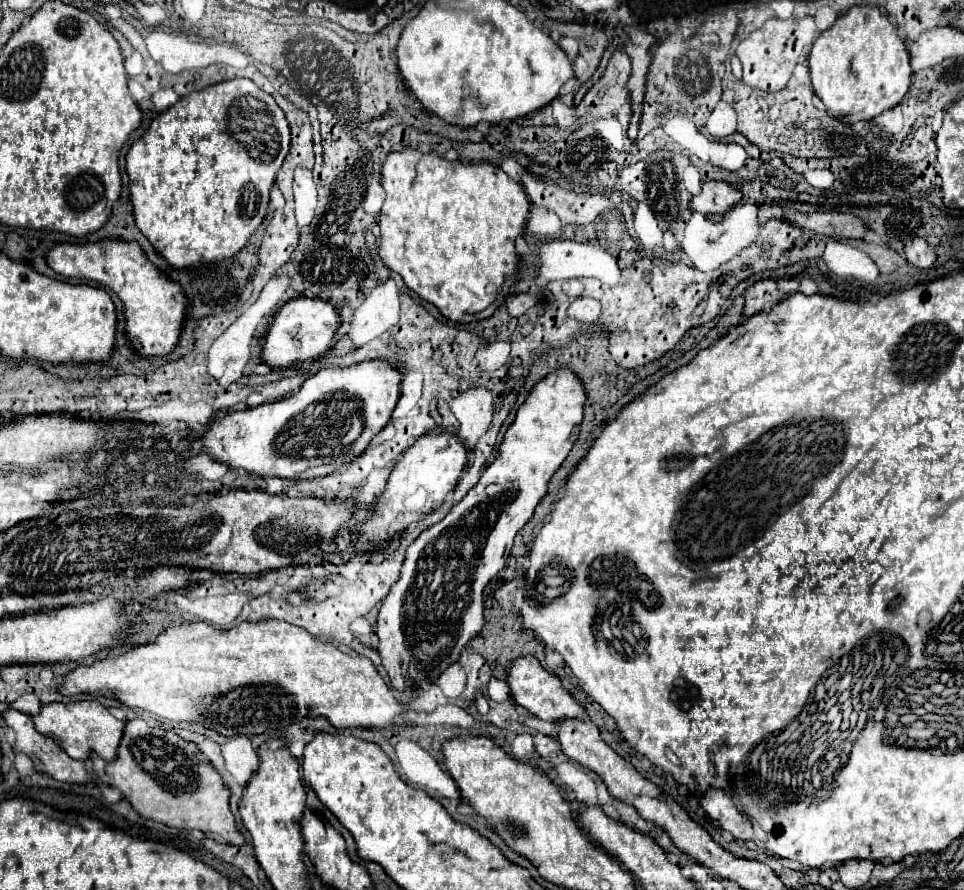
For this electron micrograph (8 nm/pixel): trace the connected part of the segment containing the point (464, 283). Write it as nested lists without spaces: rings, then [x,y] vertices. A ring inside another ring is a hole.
[[[411,148],[391,152],[383,162],[381,174],[381,184],[387,194],[379,224],[379,256],[383,262],[403,278],[407,288],[435,304],[439,312],[453,322],[463,324],[463,314],[469,314],[475,320],[493,316],[503,304],[503,286],[507,282],[511,284],[511,280],[513,286],[517,284],[519,254],[515,250],[515,240],[525,232],[531,208],[523,186],[493,164],[481,162],[455,166],[437,154]]]

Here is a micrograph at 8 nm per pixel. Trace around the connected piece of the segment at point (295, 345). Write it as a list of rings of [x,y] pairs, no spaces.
[[[295,298],[289,300],[281,312],[275,316],[275,344],[269,344],[269,350],[263,348],[265,364],[273,368],[287,368],[323,356],[331,346],[337,334],[341,320],[331,302],[321,298]]]

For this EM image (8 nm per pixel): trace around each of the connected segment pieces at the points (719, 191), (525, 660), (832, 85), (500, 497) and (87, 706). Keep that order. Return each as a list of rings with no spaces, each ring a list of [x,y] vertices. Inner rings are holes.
[[[705,182],[701,192],[691,198],[691,210],[701,214],[725,214],[743,200],[743,194],[727,182]]]
[[[535,656],[517,658],[517,660],[511,664],[507,682],[509,682],[509,686],[511,686],[511,696],[513,696],[513,700],[515,700],[519,706],[527,708],[531,714],[535,714],[535,716],[541,718],[541,720],[547,720],[547,722],[563,722],[563,720],[567,720],[567,718],[573,718],[573,720],[585,720],[585,718],[587,718],[587,710],[561,686],[559,676],[547,672]]]
[[[853,6],[815,40],[809,54],[809,72],[813,90],[825,108],[837,120],[855,124],[859,120],[873,120],[897,106],[909,90],[913,70],[909,66],[909,52],[889,18],[877,6]]]
[[[571,370],[551,372],[545,380],[537,382],[527,400],[517,410],[515,422],[507,428],[497,458],[485,468],[479,482],[465,494],[461,502],[451,508],[451,512],[441,522],[423,530],[421,536],[407,548],[401,578],[379,608],[375,628],[379,638],[377,650],[389,672],[393,688],[401,690],[403,686],[437,678],[447,666],[457,662],[463,646],[481,632],[485,624],[483,590],[505,566],[505,556],[509,556],[513,546],[515,530],[523,528],[531,520],[537,504],[547,492],[547,482],[573,448],[583,420],[583,402],[583,386],[575,374],[571,374]]]
[[[91,700],[69,702],[69,704],[63,704],[63,702],[45,704],[37,714],[31,716],[31,720],[35,722],[37,732],[53,738],[61,746],[61,750],[65,750],[75,760],[87,760],[91,750],[105,760],[115,758],[115,750],[123,734],[123,722],[113,718],[103,704],[91,702]]]

